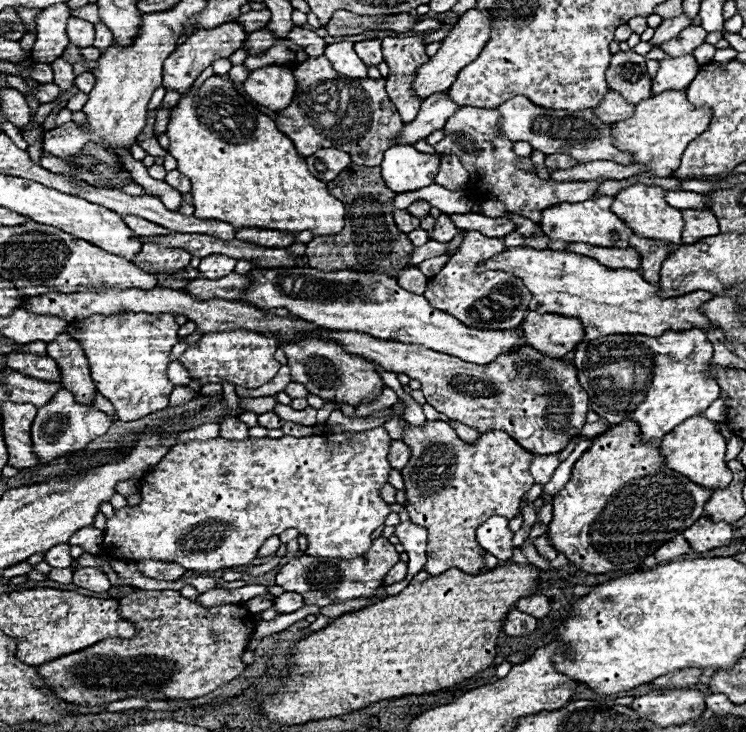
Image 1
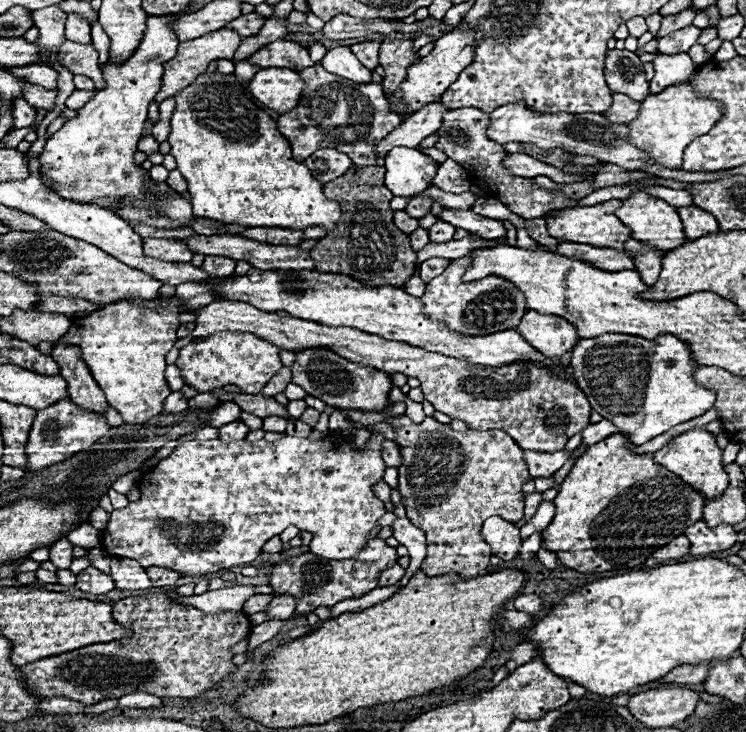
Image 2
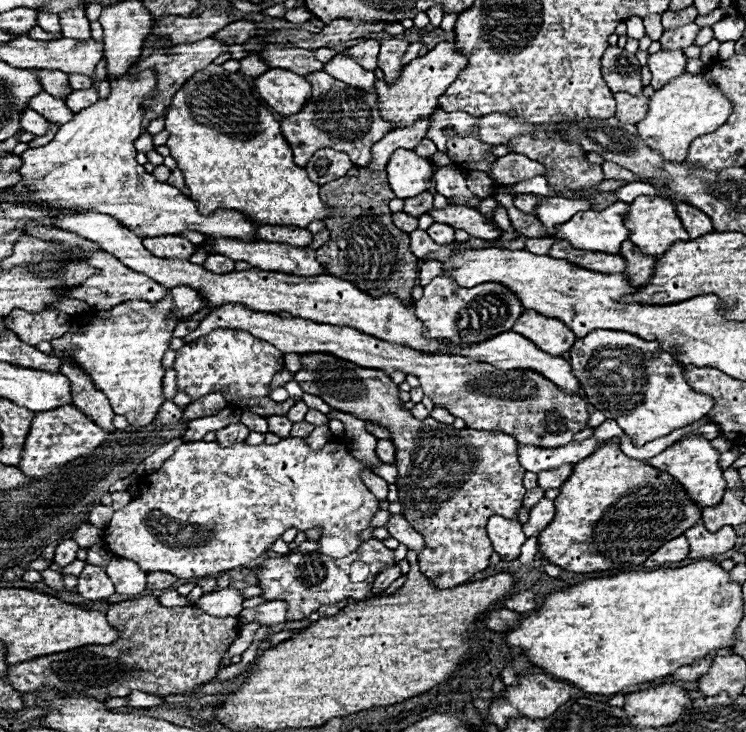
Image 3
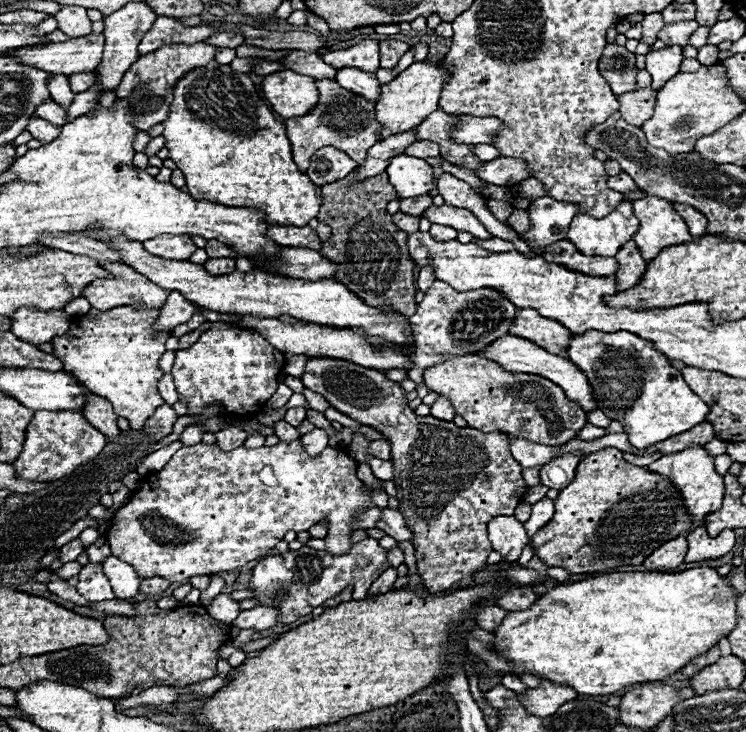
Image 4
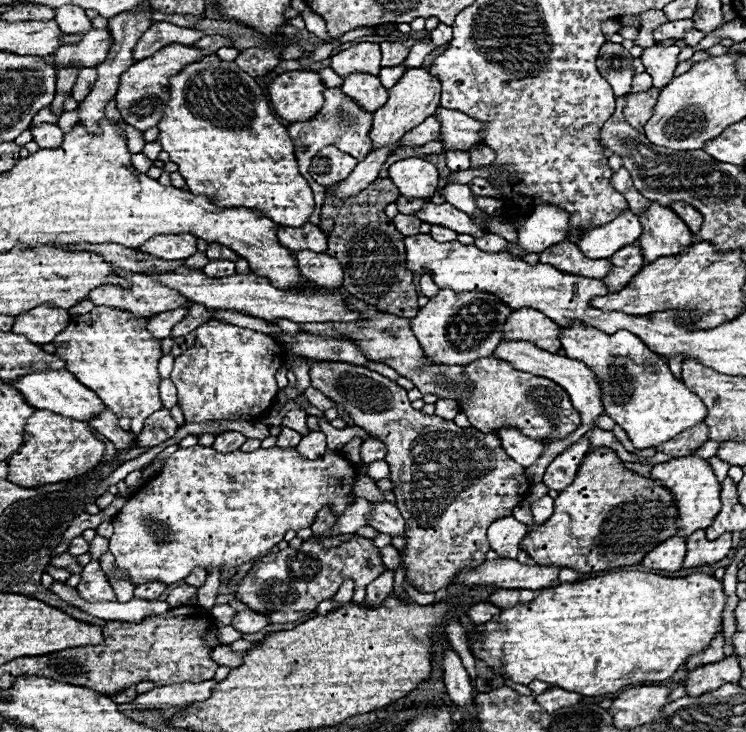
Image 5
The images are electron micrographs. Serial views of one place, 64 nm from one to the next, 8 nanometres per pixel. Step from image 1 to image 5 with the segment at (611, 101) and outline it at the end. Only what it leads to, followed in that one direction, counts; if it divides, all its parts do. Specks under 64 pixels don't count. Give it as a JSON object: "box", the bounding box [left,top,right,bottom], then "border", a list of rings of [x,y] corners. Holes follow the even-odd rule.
{"box":[624,88,658,130],"border":[[[650,88],[646,92],[626,94],[626,106],[624,106],[624,118],[630,126],[642,130],[646,120],[650,120],[654,112],[654,104],[658,100],[658,88]]]}

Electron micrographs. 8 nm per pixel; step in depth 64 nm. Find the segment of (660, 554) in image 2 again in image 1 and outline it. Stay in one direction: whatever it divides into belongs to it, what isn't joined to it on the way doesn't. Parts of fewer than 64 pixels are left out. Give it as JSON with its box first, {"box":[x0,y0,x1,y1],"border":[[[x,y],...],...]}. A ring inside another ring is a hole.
{"box":[644,536,690,566],"border":[[[676,536],[674,540],[670,540],[670,542],[666,542],[662,548],[658,548],[658,552],[654,552],[652,556],[648,556],[646,560],[644,560],[644,566],[656,566],[656,564],[660,564],[660,562],[664,562],[664,560],[670,560],[670,558],[676,558],[676,556],[682,556],[682,554],[686,554],[690,550],[690,546],[688,546],[688,542],[684,540],[684,536]]]}

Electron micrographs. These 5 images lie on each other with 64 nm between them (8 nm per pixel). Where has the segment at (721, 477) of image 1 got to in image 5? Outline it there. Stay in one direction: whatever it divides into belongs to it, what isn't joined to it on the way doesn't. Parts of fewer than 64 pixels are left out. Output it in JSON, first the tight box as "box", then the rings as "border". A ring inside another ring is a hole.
{"box":[650,454,722,536],"border":[[[688,454],[654,464],[650,476],[662,480],[662,484],[666,484],[666,488],[670,488],[674,496],[678,496],[678,512],[682,512],[682,520],[678,520],[678,524],[682,524],[682,532],[678,536],[690,536],[690,532],[696,532],[698,528],[708,528],[710,520],[714,520],[714,516],[718,514],[718,508],[722,508],[720,482],[716,480],[710,464],[700,456]]]}

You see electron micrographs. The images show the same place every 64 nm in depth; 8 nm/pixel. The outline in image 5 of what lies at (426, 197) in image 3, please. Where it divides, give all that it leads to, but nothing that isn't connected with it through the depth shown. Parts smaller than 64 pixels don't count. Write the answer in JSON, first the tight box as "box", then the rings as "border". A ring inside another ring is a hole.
{"box":[396,196,428,214],"border":[[[400,196],[400,198],[396,200],[398,210],[400,210],[402,214],[416,214],[418,210],[422,210],[422,206],[424,206],[426,202],[428,202],[428,200],[406,200],[404,196]]]}

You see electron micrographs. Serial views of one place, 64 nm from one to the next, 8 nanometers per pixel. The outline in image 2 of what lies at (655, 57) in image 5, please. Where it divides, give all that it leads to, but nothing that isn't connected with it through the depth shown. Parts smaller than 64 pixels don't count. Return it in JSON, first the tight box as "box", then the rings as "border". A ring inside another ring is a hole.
{"box":[650,54,696,94],"border":[[[658,54],[654,64],[654,78],[650,80],[650,92],[658,94],[668,86],[684,84],[696,74],[696,64],[688,54],[678,54],[678,56],[662,56]]]}

